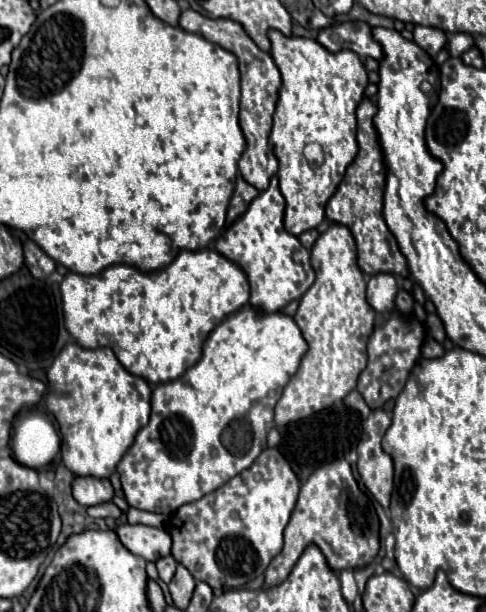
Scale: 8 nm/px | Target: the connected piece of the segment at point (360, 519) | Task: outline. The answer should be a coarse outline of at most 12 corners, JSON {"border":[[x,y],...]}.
{"border":[[345,460],[301,486],[263,590],[319,546],[337,574],[369,566],[379,518]]}

